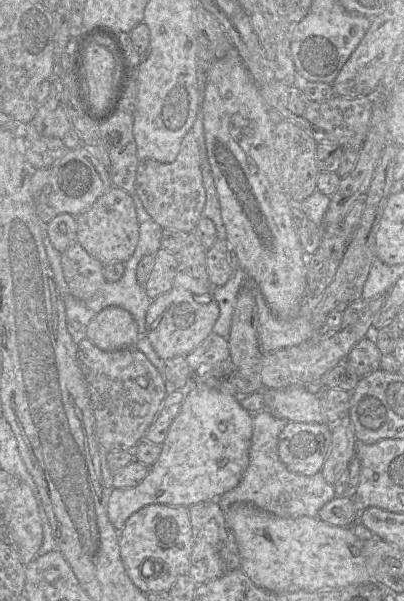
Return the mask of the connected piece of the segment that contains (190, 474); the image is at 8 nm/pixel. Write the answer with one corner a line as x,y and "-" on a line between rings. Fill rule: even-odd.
197,386
185,395
182,408
171,424
161,445
157,461
149,467
147,477
136,487
113,489
106,512
115,530
120,533
128,518
149,505
184,506
215,501
234,489
243,477
249,461
253,416
238,402
237,397
205,386

